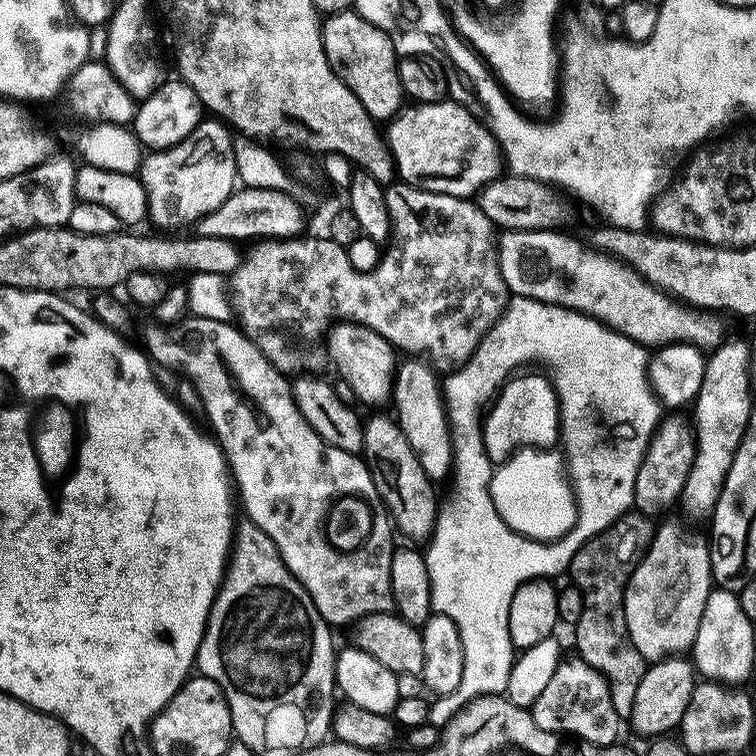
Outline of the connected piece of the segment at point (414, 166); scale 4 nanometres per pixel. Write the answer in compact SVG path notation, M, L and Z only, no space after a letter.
M451 98L439 100L436 104L413 103L405 107L387 125L386 139L392 159L396 162L396 176L411 188L421 188L427 192L437 192L447 196L472 198L485 188L491 180L501 175L502 153L496 137L488 130L487 123L476 121L471 107L456 103Z

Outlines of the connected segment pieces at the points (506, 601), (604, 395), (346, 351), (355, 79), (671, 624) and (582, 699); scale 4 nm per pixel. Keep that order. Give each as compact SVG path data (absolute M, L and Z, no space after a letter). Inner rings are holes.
M460 480L460 484L450 484L452 508L439 509L436 531L426 548L433 609L458 626L464 651L462 682L458 682L458 690L454 690L454 694L437 696L429 703L428 723L438 729L457 719L471 700L506 693L514 661L510 602L520 584L541 579L532 562L532 554L540 552L541 541L518 533L508 536L511 528L502 518L496 520L499 514L496 510L492 512L494 502L476 504L476 508L472 508L472 500L468 500L464 492L468 492L464 480ZM448 560L456 560L456 564L464 560L464 568L452 568ZM460 572L464 572L464 576L460 576ZM500 588L508 588L508 592L500 592Z
M512 296L504 315L485 334L475 354L463 368L452 374L452 388L456 388L456 384L468 384L468 380L472 380L472 384L484 380L480 372L488 372L492 384L503 385L509 379L504 375L508 360L528 360L531 365L545 364L552 368L550 381L559 404L559 443L564 444L562 456L576 502L576 524L564 536L568 539L570 559L587 540L606 530L633 507L634 482L638 478L640 463L644 461L644 452L662 419L662 405L648 383L649 359L650 352L645 345L615 332L593 316L543 304L525 296Z
M340 322L327 335L326 349L331 367L340 371L339 379L350 382L350 387L354 389L356 399L361 405L384 404L387 400L389 403L394 392L394 373L398 368L398 352L393 345L363 324Z
M355 10L331 13L323 21L322 31L326 58L334 74L338 74L338 78L348 85L373 120L391 121L401 111L406 100L404 87L400 84L398 53L392 39L378 30L378 26L366 22L366 18L362 18Z
M664 524L652 533L650 546L630 574L624 591L626 630L632 645L646 662L679 657L698 638L698 622L706 598L714 591L712 554L707 543L687 540L676 524Z
M573 658L561 659L554 676L530 707L534 722L542 730L577 736L577 741L585 744L612 746L620 736L622 718L616 713L610 696L608 679L586 661Z

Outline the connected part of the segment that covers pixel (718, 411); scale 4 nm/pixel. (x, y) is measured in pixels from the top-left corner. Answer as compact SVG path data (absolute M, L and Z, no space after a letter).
M740 342L728 343L723 343L720 348L707 357L704 365L702 386L698 390L694 401L694 409L696 408L696 420L694 416L696 457L690 466L690 474L686 478L686 486L682 490L678 501L679 507L684 507L685 514L692 520L707 521L711 517L713 510L716 508L718 498L722 494L722 486L726 482L726 474L734 462L734 454L744 437L750 414L754 411L754 404L752 404L754 382L748 373L749 345Z

